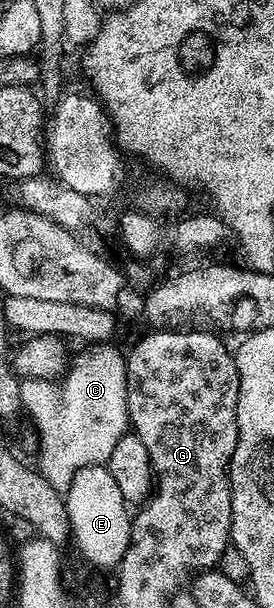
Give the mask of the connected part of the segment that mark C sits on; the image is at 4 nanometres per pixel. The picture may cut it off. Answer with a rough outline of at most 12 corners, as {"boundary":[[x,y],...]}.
{"boundary":[[84,348],[20,383],[38,469],[67,492],[129,433],[126,358]]}

